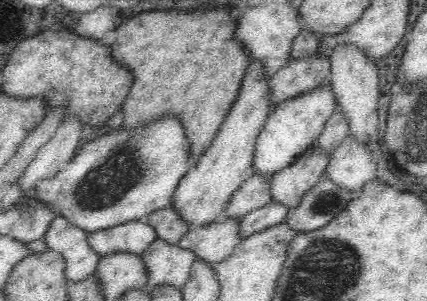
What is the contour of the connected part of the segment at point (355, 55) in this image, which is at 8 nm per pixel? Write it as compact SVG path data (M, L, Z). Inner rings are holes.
M353 44L335 46L330 54L330 88L337 99L337 109L345 113L349 118L349 135L355 135L362 144L367 144L367 118L376 115L377 101L380 97L378 71L375 58L363 53Z

